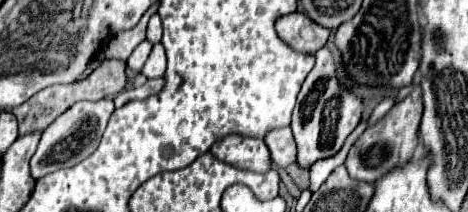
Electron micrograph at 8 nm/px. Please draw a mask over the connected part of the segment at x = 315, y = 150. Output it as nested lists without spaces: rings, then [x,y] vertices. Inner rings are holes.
[[[321,49],[315,53],[315,65],[311,73],[307,75],[297,105],[293,109],[293,121],[291,129],[297,143],[297,161],[301,167],[311,167],[313,161],[335,155],[347,135],[357,127],[363,113],[363,103],[359,97],[353,97],[351,93],[345,93],[339,87],[339,81],[335,79],[335,61],[329,49]]]

